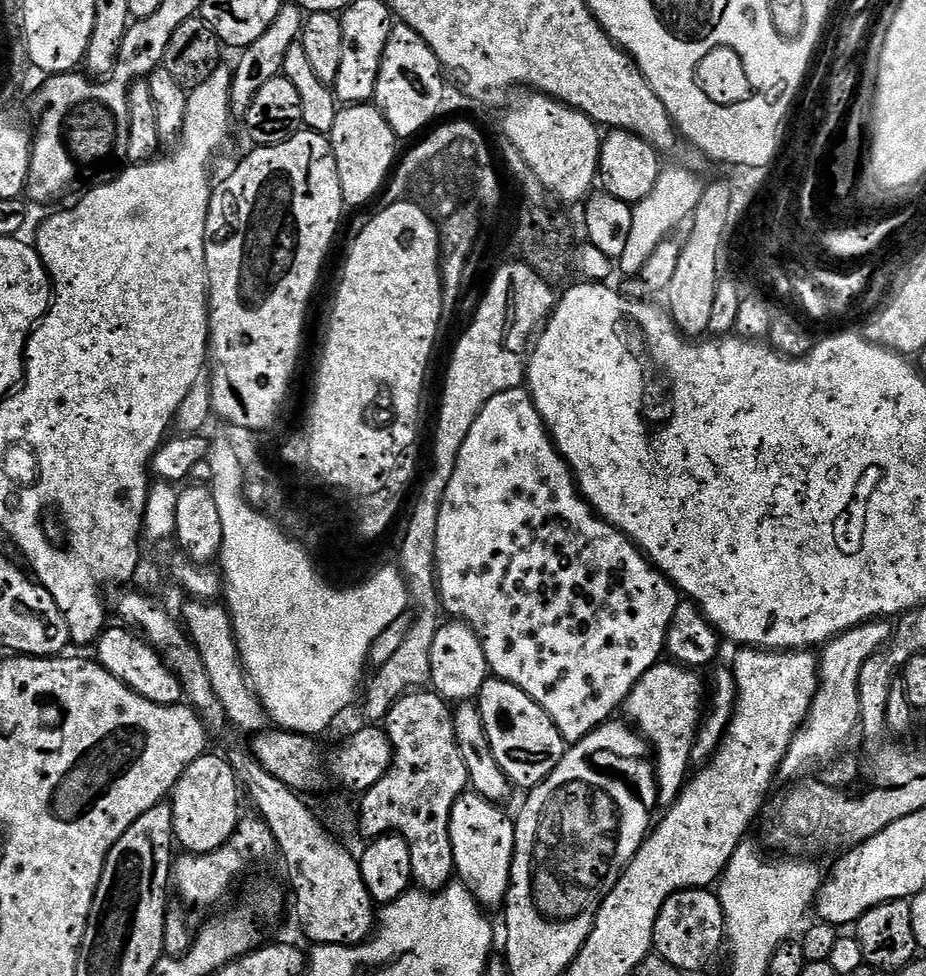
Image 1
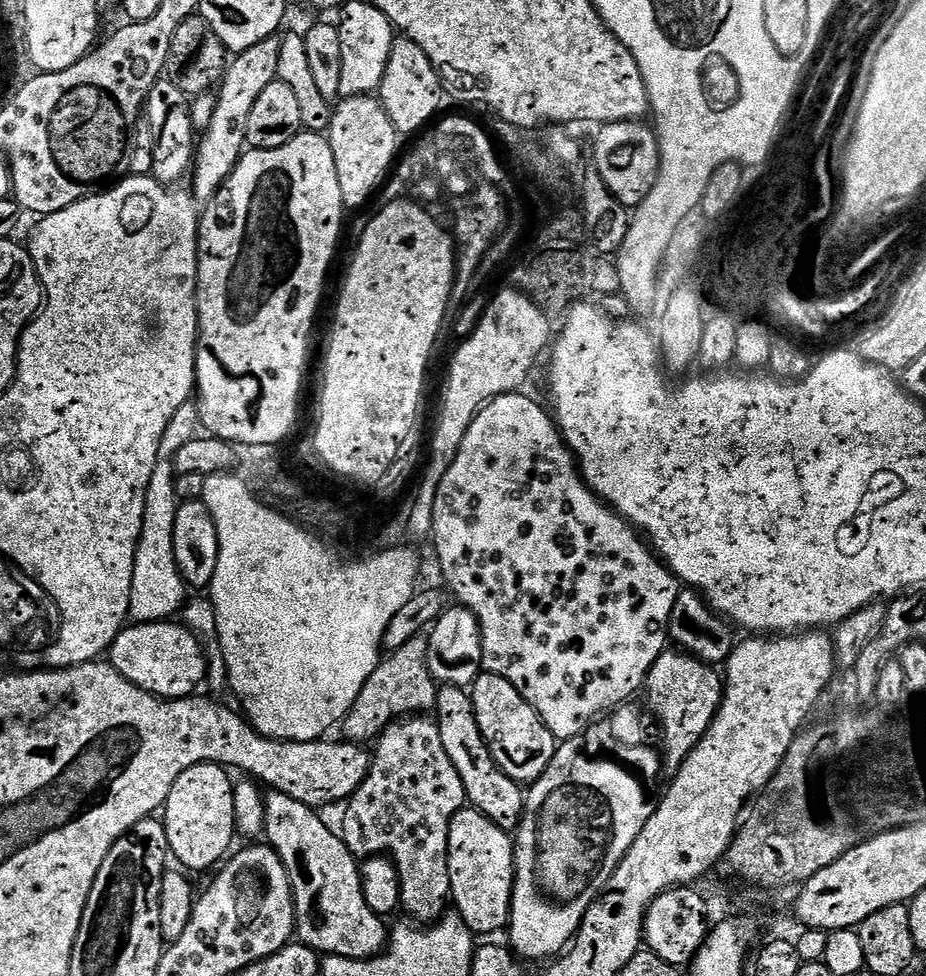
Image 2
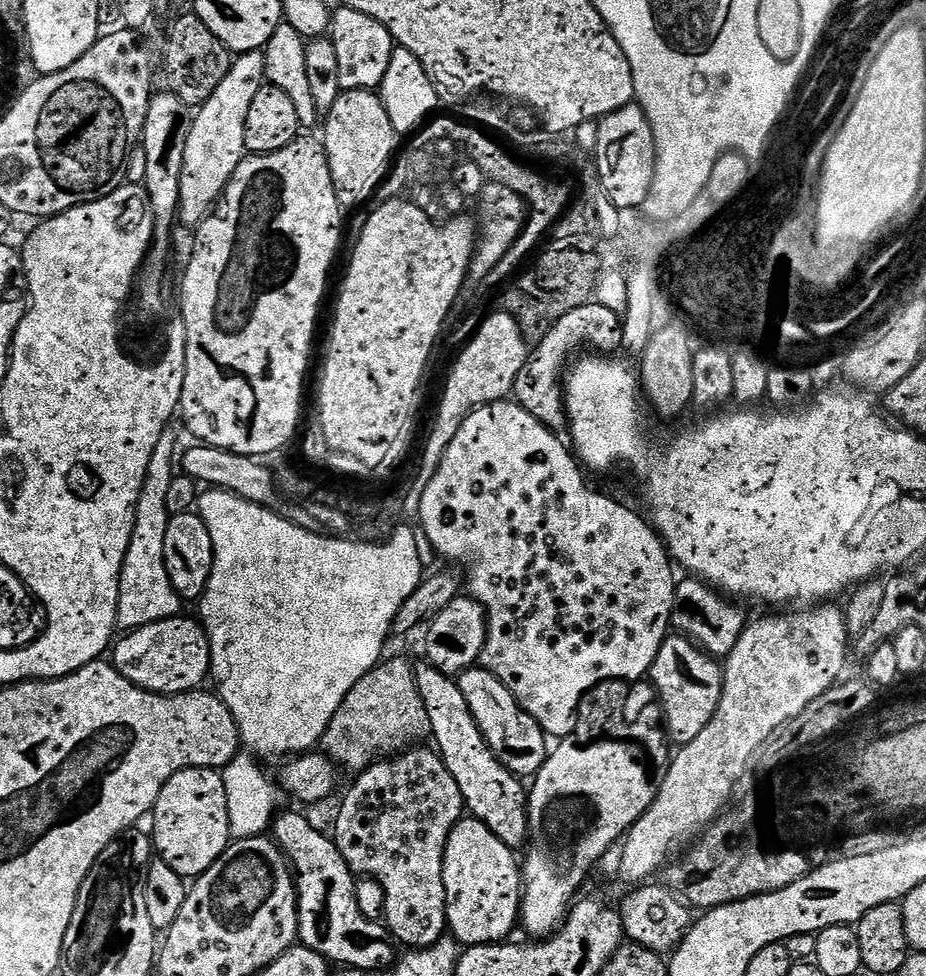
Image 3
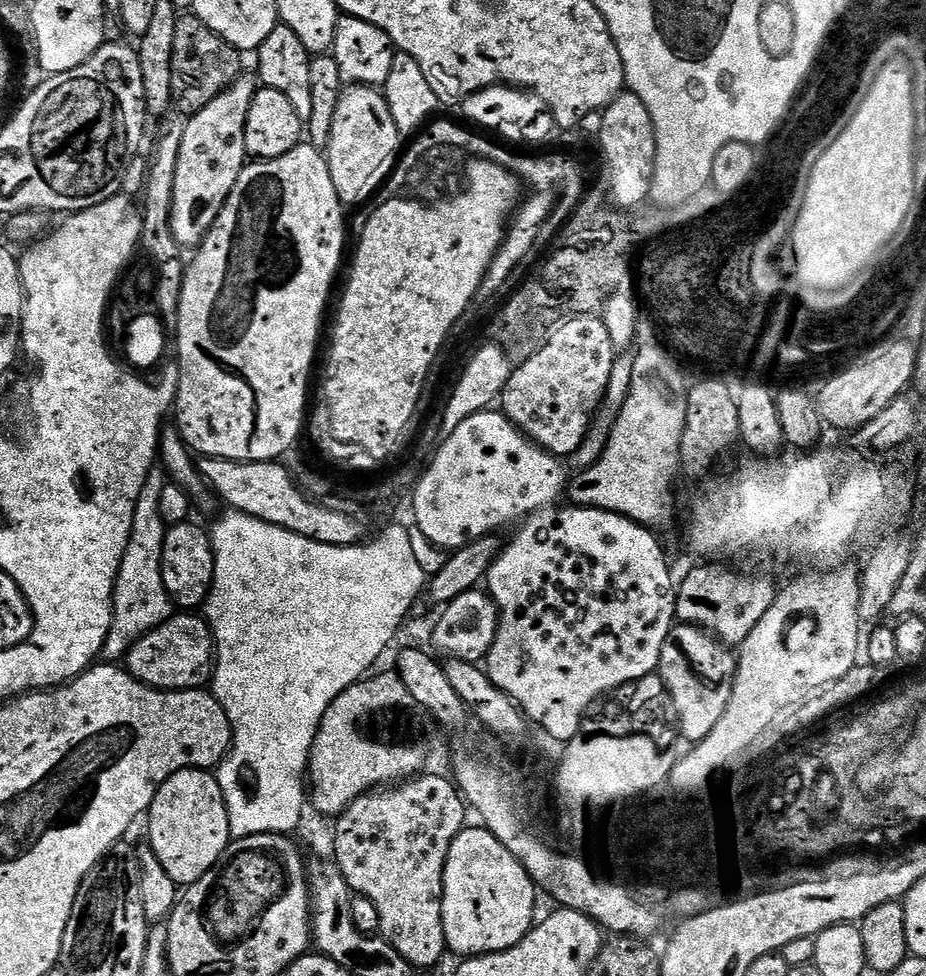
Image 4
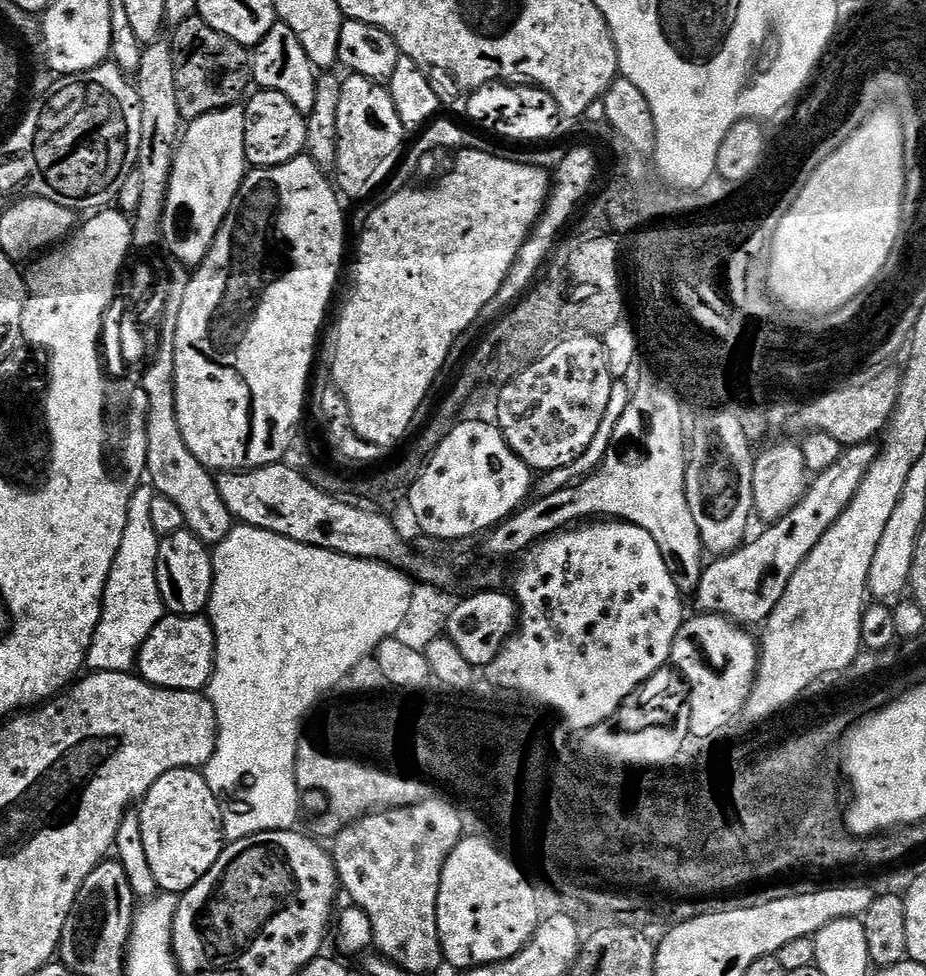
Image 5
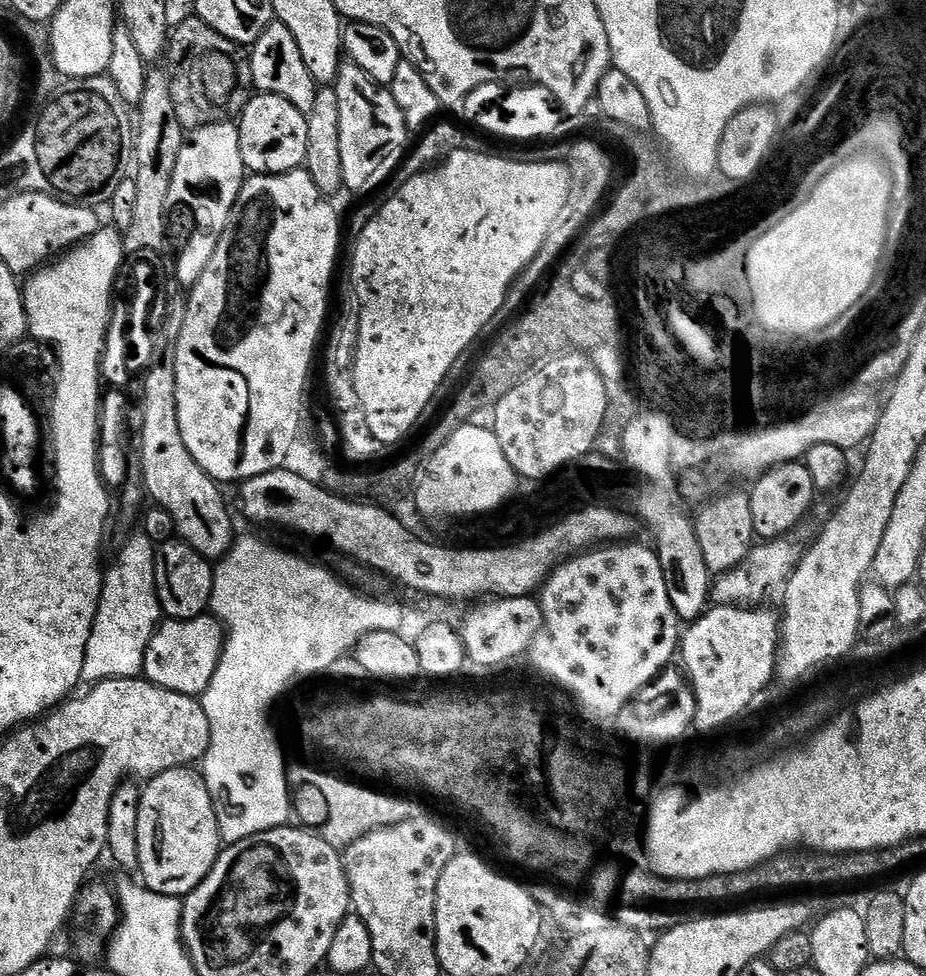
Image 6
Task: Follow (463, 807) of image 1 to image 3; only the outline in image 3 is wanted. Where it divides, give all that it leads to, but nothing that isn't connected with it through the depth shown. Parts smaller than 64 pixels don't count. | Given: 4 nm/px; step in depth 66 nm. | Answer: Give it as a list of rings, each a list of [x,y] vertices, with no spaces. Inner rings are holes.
[[[462,818],[454,826],[444,855],[447,931],[461,945],[499,944],[507,941],[522,916],[522,868],[515,860],[513,849],[507,848],[495,834],[475,818]]]

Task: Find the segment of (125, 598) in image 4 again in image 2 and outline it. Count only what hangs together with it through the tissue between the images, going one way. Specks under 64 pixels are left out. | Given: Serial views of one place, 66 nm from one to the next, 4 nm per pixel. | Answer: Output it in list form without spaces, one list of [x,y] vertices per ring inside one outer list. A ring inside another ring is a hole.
[[[195,401],[183,403],[162,434],[158,446],[158,458],[147,486],[146,505],[143,510],[142,534],[136,547],[134,573],[131,582],[129,619],[133,623],[153,624],[171,619],[181,611],[188,598],[188,588],[177,569],[173,552],[174,519],[177,517],[179,501],[175,492],[178,473],[175,469],[175,459],[178,450],[186,443],[195,439],[200,425]]]

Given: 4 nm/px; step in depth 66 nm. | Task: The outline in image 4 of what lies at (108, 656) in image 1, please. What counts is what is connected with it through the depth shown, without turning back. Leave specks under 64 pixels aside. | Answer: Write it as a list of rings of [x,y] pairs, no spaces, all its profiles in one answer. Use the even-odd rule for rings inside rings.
[[[173,614],[132,645],[126,655],[126,668],[135,680],[149,688],[203,689],[214,671],[214,641],[207,619],[200,614]]]

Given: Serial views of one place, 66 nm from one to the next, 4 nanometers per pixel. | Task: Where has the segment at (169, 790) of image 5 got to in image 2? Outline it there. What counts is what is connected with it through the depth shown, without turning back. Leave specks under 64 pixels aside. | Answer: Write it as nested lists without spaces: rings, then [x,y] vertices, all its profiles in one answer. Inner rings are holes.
[[[199,764],[190,766],[182,774],[178,774],[178,782],[168,795],[162,809],[162,819],[166,838],[168,839],[168,851],[177,860],[181,869],[192,872],[204,872],[207,868],[215,869],[229,855],[233,847],[232,839],[237,839],[236,819],[234,818],[234,780],[231,780],[229,769],[219,764]]]

